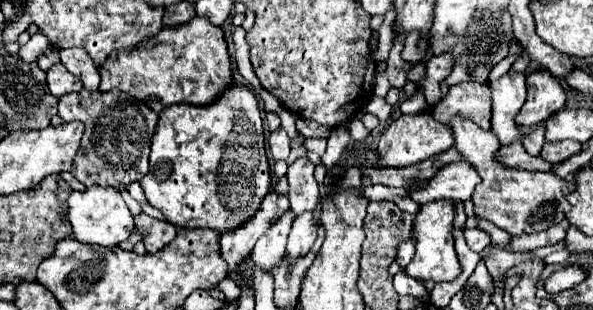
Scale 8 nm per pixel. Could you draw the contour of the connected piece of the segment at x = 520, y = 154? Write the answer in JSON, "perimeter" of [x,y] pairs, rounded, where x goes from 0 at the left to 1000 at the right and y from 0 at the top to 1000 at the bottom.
{"perimeter":[[[879,458],[845,471],[838,484],[838,523],[845,523],[855,542],[875,542],[875,548],[906,548],[906,555],[929,555],[929,529],[912,516],[912,503],[892,503]]]}

